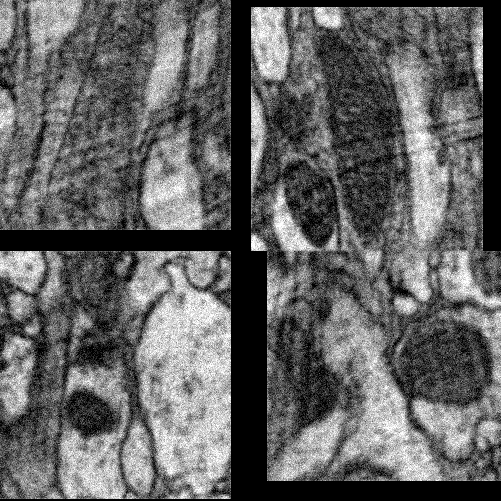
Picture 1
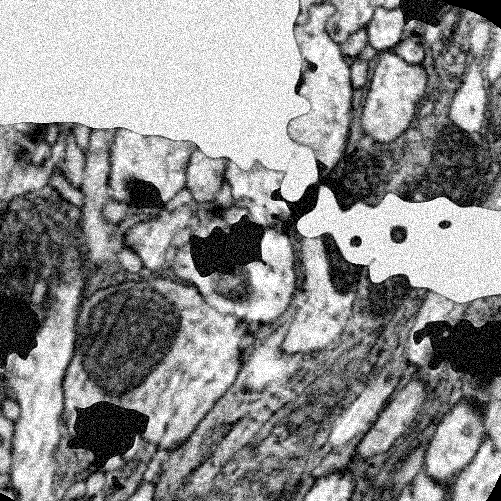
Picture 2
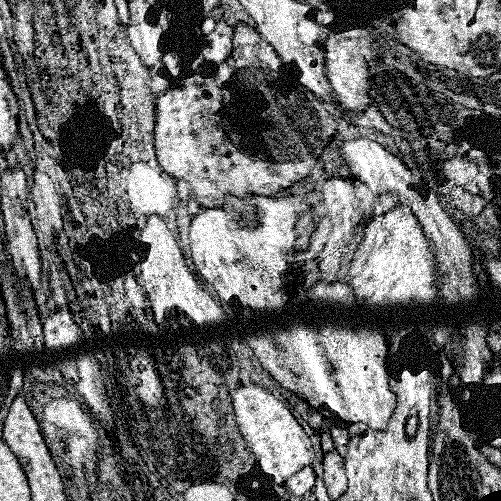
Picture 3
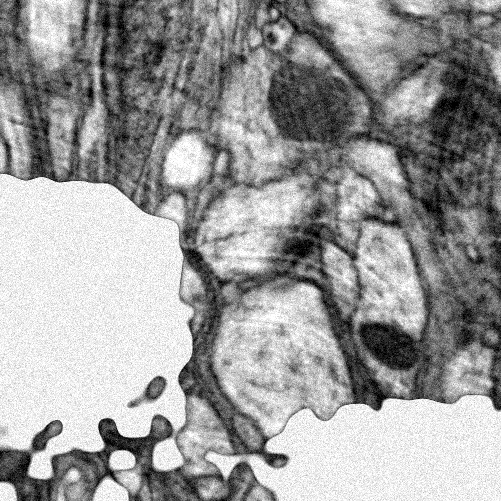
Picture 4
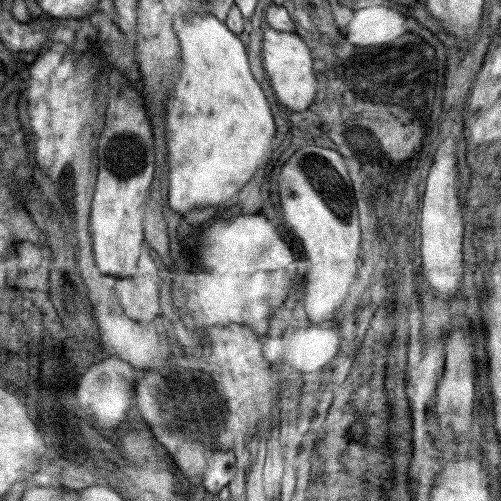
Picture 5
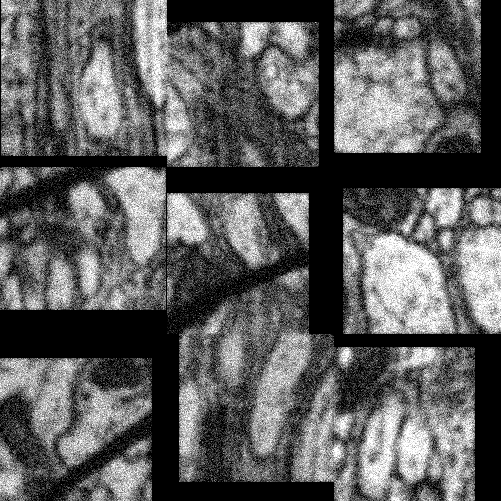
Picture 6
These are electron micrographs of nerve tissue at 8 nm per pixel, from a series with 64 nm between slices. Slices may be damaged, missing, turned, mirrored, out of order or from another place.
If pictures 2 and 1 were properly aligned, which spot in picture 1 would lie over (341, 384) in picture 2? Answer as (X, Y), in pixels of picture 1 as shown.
(125, 56)

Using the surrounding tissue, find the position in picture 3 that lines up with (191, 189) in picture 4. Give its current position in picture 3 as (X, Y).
(166, 213)

